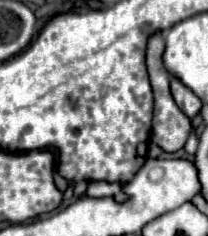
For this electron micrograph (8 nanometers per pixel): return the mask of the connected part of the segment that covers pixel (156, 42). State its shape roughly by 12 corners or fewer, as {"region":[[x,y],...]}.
{"region":[[162,34],[148,42],[154,92],[152,142],[164,152],[184,148],[192,120],[174,102],[162,70]]}

